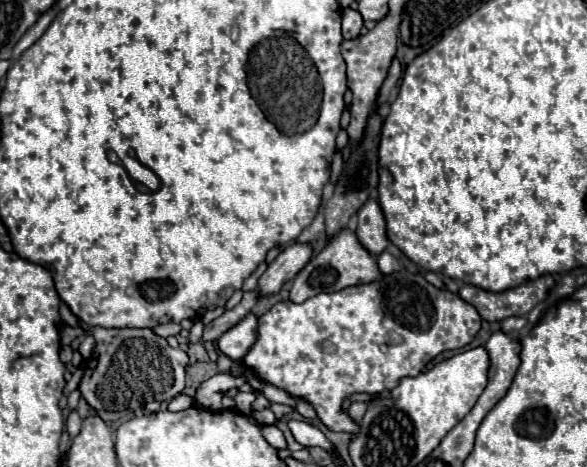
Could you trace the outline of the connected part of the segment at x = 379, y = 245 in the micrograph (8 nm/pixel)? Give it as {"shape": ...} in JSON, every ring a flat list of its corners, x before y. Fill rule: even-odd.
{"shape":[[369,199,357,213,357,237,373,255,385,251,389,239,385,231,385,217,377,199]]}

